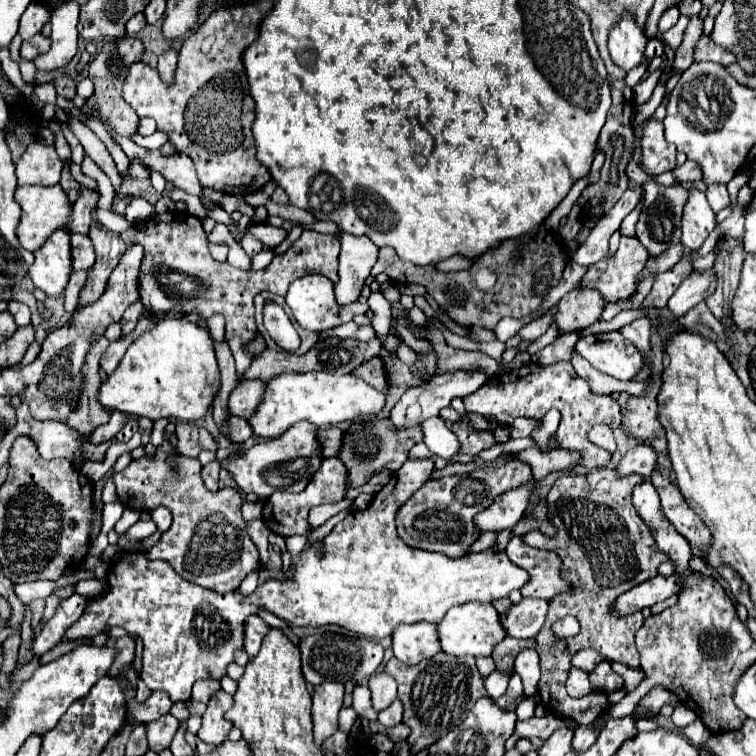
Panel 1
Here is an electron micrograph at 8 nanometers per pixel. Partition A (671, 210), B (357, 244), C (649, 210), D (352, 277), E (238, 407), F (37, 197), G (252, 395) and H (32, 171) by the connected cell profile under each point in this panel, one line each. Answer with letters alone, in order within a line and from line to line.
A C
B D
E G
F
H

